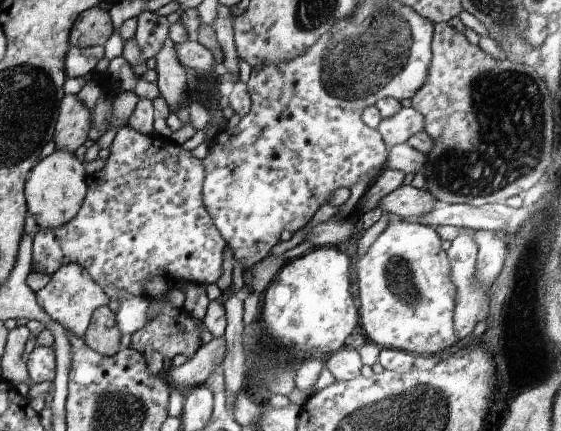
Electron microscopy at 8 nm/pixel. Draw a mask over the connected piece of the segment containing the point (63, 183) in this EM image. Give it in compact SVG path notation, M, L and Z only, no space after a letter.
M56 149L31 169L30 179L25 181L24 186L25 202L38 229L61 228L76 217L87 192L86 178L88 175L82 164L77 153L71 154Z

